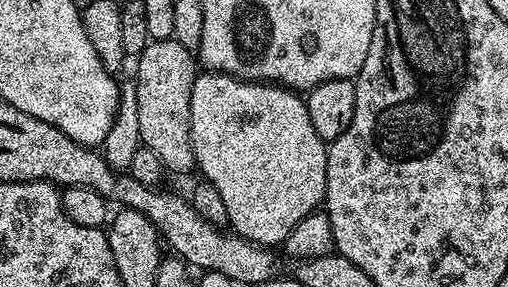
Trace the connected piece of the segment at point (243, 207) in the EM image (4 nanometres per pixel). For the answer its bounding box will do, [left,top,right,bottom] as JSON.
[191,73,327,247]

